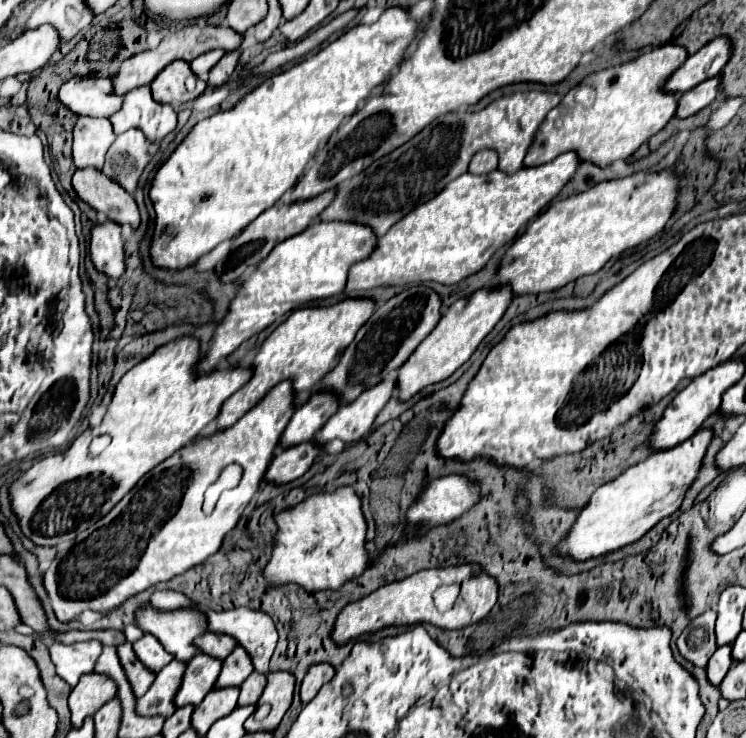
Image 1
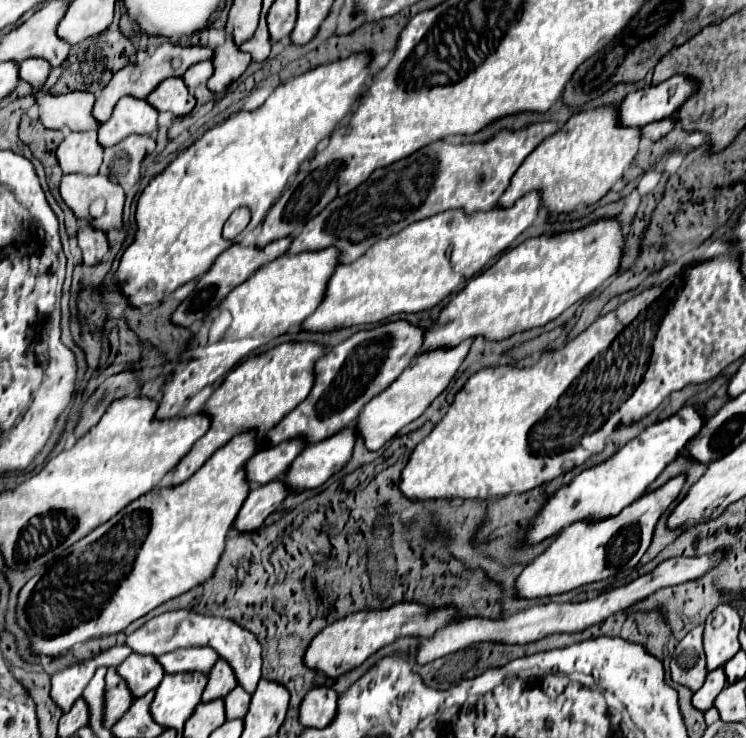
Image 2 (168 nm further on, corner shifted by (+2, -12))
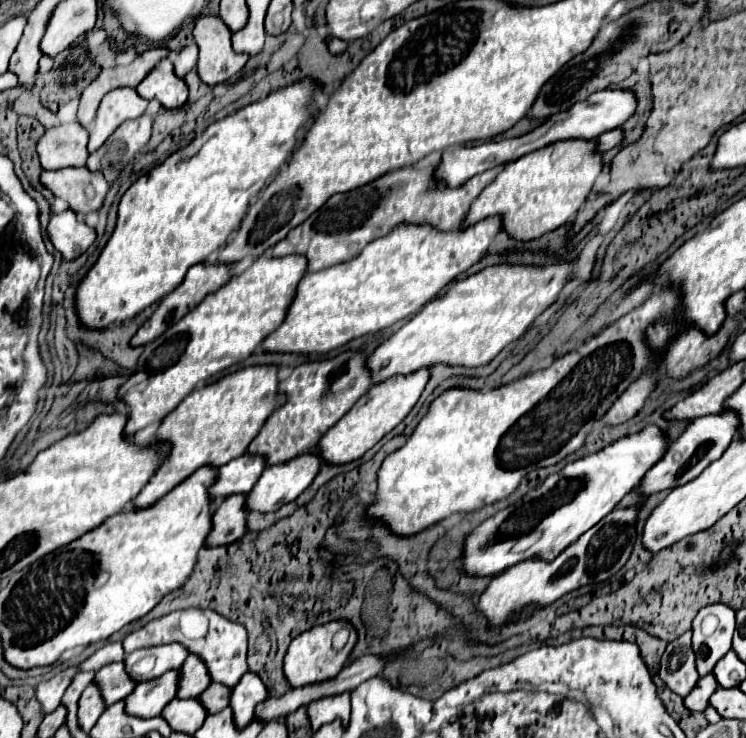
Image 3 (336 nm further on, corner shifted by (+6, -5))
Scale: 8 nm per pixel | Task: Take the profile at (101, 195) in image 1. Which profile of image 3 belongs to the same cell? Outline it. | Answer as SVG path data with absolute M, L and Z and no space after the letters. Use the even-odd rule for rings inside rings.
M66 167L58 171L42 171L40 183L50 189L56 197L64 199L70 209L78 215L98 211L104 195L110 189L110 183L104 175L92 173L86 167Z

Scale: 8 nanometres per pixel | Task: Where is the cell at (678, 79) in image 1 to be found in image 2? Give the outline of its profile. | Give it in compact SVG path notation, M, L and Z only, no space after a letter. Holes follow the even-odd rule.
M682 74L672 76L664 84L636 90L620 102L622 126L646 126L654 120L662 120L674 114L696 90L698 80L686 78Z

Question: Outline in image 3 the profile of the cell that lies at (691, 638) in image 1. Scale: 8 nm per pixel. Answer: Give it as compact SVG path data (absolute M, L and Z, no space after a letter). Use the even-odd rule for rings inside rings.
M690 631L674 639L672 643L668 643L660 661L658 675L668 685L668 689L672 689L680 697L686 697L694 689L698 681L698 671L694 669L694 653L690 649Z

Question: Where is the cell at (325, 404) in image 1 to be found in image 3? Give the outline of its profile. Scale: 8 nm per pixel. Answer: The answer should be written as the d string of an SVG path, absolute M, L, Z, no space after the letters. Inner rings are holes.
M248 453L222 465L210 487L212 501L224 499L224 497L230 497L236 493L246 495L258 481L258 477L262 475L264 467L266 467L266 463L262 457L248 455Z

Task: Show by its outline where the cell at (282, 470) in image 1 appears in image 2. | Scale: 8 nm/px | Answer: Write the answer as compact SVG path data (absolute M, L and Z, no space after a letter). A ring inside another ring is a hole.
M272 480L268 484L258 486L256 490L252 488L244 506L240 508L234 526L242 532L252 532L262 526L268 514L278 510L288 496L290 488L282 480Z

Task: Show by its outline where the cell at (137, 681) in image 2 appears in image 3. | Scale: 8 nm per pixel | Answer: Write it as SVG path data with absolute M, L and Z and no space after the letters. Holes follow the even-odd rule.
M110 663L102 667L100 671L96 671L92 681L98 685L106 707L114 705L116 701L122 701L130 695L130 689L136 687L136 683L132 683L130 677L126 677L122 663Z

